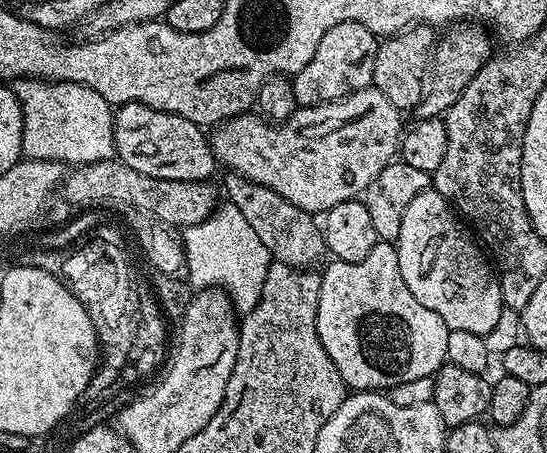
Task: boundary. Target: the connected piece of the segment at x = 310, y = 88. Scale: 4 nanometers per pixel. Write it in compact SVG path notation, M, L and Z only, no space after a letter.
M343 21L327 29L327 33L323 33L323 41L319 41L319 49L315 49L315 57L311 57L311 61L292 76L298 107L314 107L320 103L342 99L370 86L375 73L378 42L378 36L373 35L371 29L355 21Z

